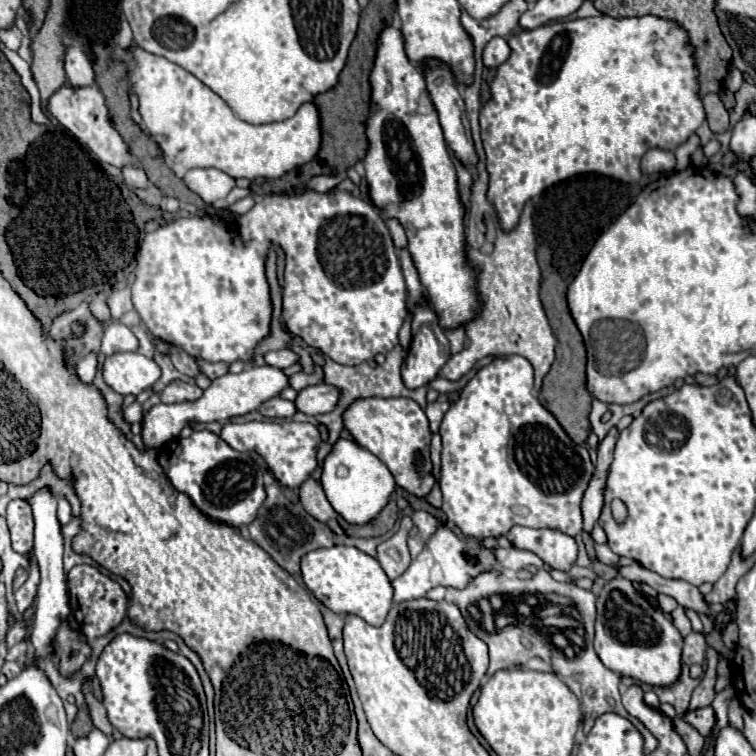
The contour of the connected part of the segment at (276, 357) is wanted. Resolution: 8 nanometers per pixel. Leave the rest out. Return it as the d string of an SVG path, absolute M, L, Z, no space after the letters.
M284 348L284 350L276 350L276 352L266 352L266 354L264 354L264 360L266 360L266 364L282 370L282 368L288 368L288 366L296 364L298 356L296 356L292 350Z

